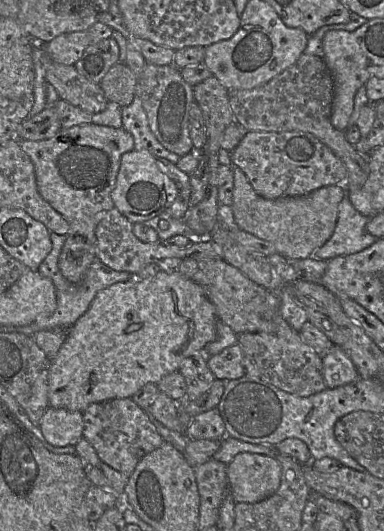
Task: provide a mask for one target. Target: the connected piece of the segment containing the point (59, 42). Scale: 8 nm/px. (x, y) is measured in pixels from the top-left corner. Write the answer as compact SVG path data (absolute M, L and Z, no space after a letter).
M89 30L62 34L48 42L44 51L56 63L75 65L90 46Z

